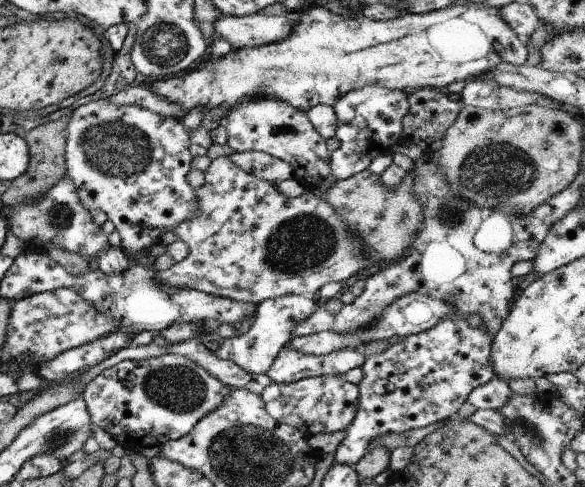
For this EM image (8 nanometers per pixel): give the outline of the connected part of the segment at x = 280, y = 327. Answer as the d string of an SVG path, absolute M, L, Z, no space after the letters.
M289 294L262 301L255 307L255 315L244 334L234 338L224 338L216 351L211 352L214 358L232 361L237 367L250 374L266 374L276 355L290 341L293 326L306 320L316 309L318 300L315 297Z

